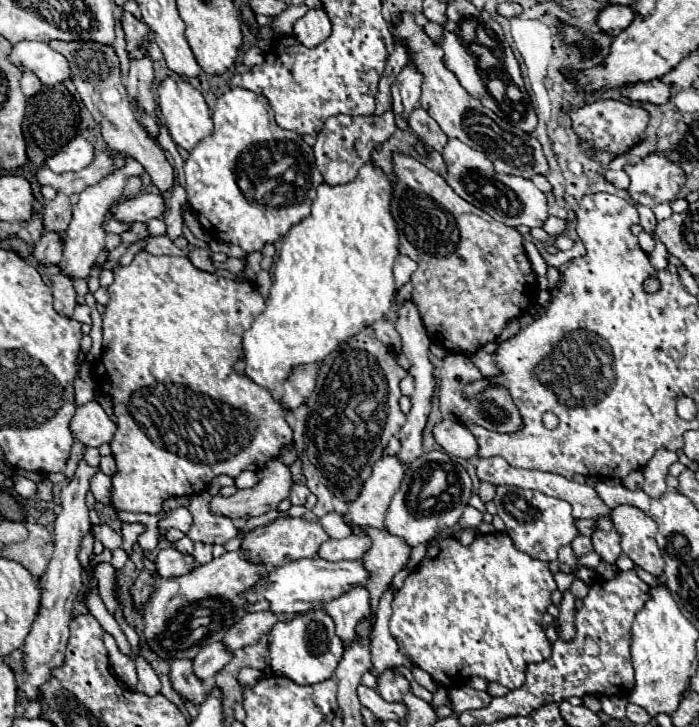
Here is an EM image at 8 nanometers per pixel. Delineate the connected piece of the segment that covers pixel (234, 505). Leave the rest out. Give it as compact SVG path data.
M273 458L263 468L263 478L253 488L237 490L233 496L225 498L221 494L211 498L211 512L219 516L227 516L231 520L249 520L253 516L261 516L279 506L283 498L289 496L289 486L293 478L289 468Z

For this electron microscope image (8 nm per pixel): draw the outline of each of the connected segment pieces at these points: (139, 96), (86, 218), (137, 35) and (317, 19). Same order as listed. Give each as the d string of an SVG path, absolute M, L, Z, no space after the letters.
M147 50L147 58L139 58L139 62L131 62L127 80L127 94L137 102L137 110L141 114L141 126L147 130L151 138L157 136L157 112L155 112L155 94L153 94L153 62Z
M127 158L127 164L117 170L115 174L109 174L105 176L99 184L83 190L79 194L79 202L77 206L73 208L73 220L67 228L67 238L65 238L65 248L63 248L63 260L59 264L59 270L63 270L63 274L67 274L71 280L75 278L87 278L89 276L89 270L93 266L93 262L97 260L99 252L103 250L105 246L105 232L101 228L105 216L109 214L109 208L115 204L117 198L121 198L123 194L123 188L125 188L125 182L127 182L127 176L141 176L145 172L145 168L133 160L133 158Z
M123 12L123 28L125 28L125 38L127 38L127 52L131 56L141 56L141 52L137 50L137 44L141 40L145 40L149 44L149 36L147 36L147 26L143 22L139 22L137 18L133 18L131 14Z
M311 8L303 18L295 22L293 34L303 46L315 48L331 34L331 22L323 12L323 8Z

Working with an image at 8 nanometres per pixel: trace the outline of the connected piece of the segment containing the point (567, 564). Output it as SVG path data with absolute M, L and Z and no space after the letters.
M561 546L561 548L559 548L559 562L561 562L561 572L571 572L571 570L575 570L577 558L575 558L571 546Z

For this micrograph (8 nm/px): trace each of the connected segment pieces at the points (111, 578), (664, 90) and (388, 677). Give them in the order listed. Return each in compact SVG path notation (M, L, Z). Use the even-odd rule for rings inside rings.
M109 562L95 564L95 578L99 584L99 594L107 606L107 610L113 614L117 610L117 602L113 596L113 582L115 582L115 568Z
M649 80L649 82L639 82L635 84L629 94L629 100L633 102L651 102L651 104L667 104L669 102L669 86L663 84L661 80Z
M385 670L379 676L379 682L375 686L375 692L385 700L385 702L401 702L403 696L409 692L409 682L393 672L393 670Z

